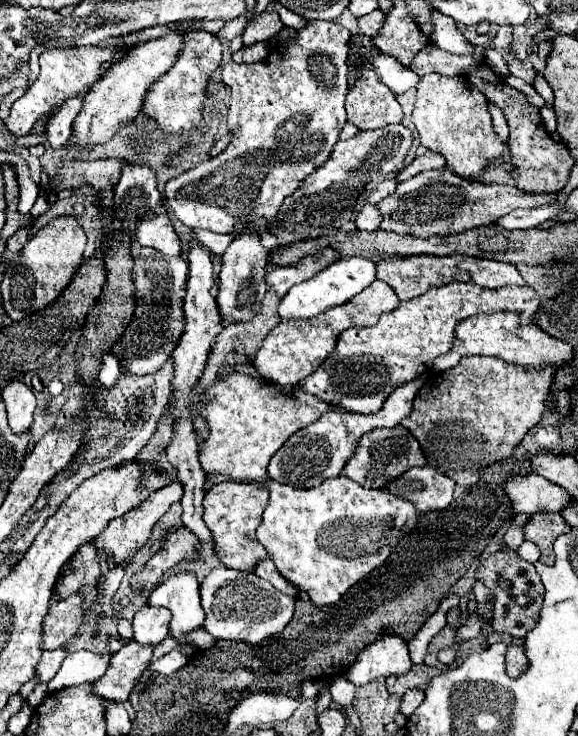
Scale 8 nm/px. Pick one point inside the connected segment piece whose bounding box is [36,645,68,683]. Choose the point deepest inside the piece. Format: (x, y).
(51, 660)

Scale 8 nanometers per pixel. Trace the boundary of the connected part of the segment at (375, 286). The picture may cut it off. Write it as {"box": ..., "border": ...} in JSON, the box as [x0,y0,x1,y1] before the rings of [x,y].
{"box":[254,279,400,385],"border":[[[376,279],[362,293],[358,293],[356,297],[352,297],[348,303],[344,303],[340,307],[332,307],[332,309],[328,309],[316,317],[310,317],[310,319],[280,321],[278,327],[274,327],[268,333],[268,337],[264,339],[264,345],[258,349],[256,359],[254,359],[254,367],[258,369],[258,373],[264,379],[268,379],[272,383],[298,385],[304,377],[308,377],[312,371],[316,371],[328,355],[334,353],[342,331],[346,331],[350,327],[376,325],[380,315],[396,309],[398,303],[400,303],[400,299],[394,293],[394,289]]]}

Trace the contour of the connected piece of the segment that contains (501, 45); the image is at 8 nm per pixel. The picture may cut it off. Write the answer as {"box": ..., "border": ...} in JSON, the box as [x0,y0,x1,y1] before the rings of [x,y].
{"box":[494,27,512,53],"border":[[[500,27],[500,31],[494,37],[494,47],[500,53],[510,53],[512,51],[512,27]]]}

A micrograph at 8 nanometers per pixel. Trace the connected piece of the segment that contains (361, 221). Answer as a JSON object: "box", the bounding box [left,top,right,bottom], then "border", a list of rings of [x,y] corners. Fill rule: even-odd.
{"box":[356,205,382,231],"border":[[[364,205],[362,211],[356,217],[356,227],[362,231],[372,231],[378,229],[382,223],[382,215],[378,213],[380,209],[376,205]]]}

